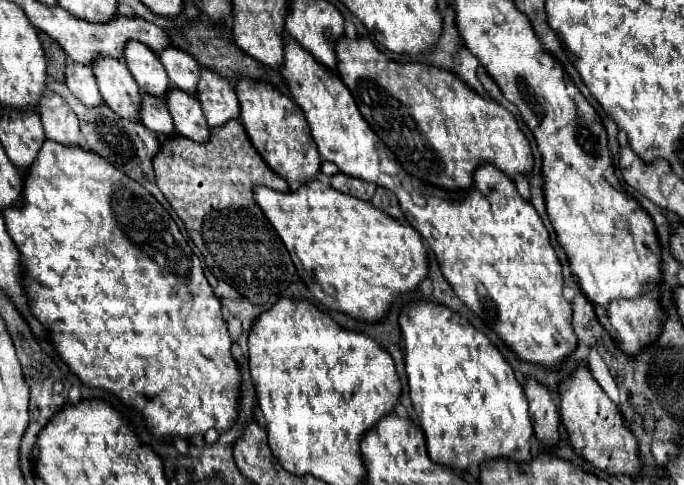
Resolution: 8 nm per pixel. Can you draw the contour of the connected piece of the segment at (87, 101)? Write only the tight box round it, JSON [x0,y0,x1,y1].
[65,61,105,107]

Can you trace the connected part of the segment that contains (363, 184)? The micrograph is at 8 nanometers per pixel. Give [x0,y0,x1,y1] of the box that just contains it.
[331,173,377,201]

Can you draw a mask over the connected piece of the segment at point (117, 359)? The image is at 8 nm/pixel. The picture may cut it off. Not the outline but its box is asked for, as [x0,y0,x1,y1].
[3,141,241,441]

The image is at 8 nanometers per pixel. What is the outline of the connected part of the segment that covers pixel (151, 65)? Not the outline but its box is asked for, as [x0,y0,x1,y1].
[125,41,171,97]

